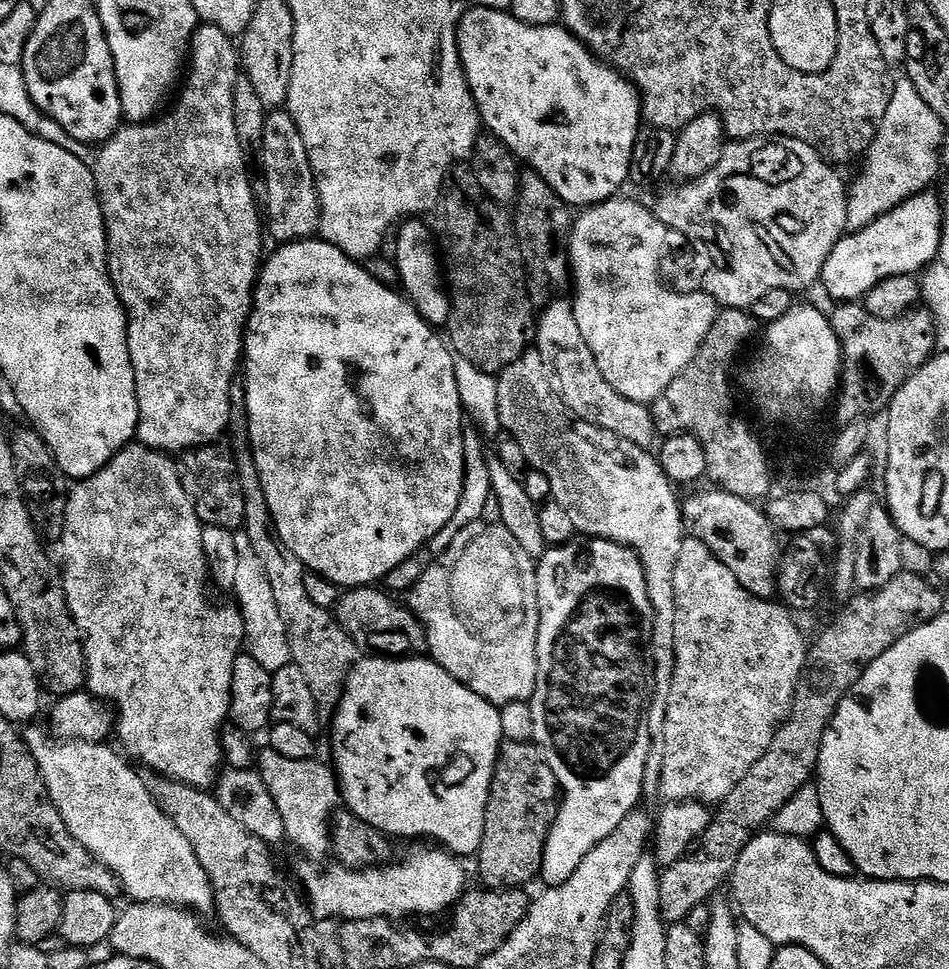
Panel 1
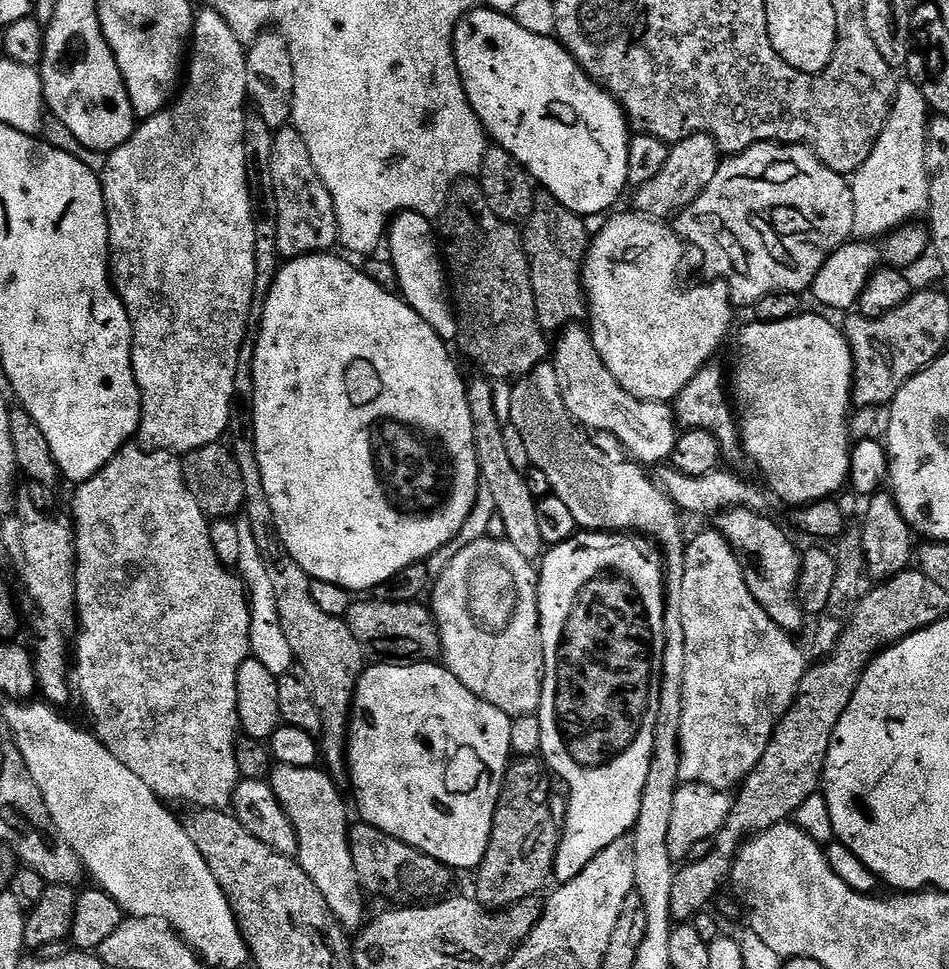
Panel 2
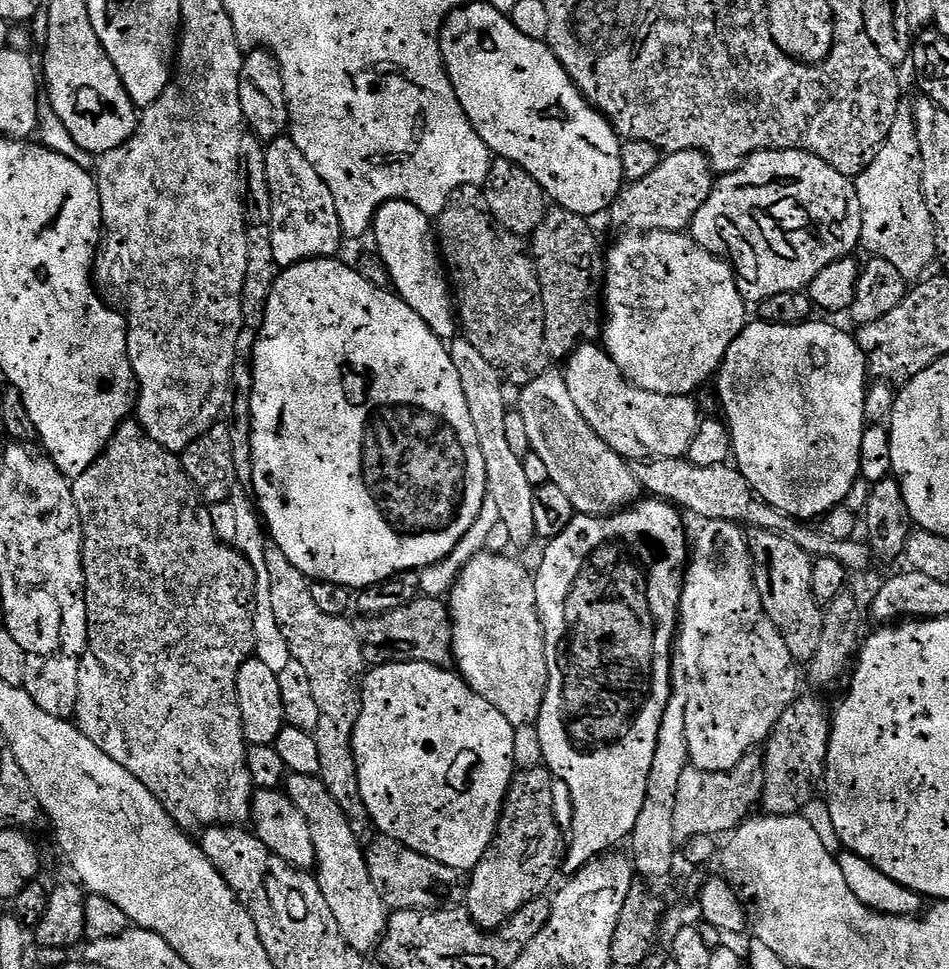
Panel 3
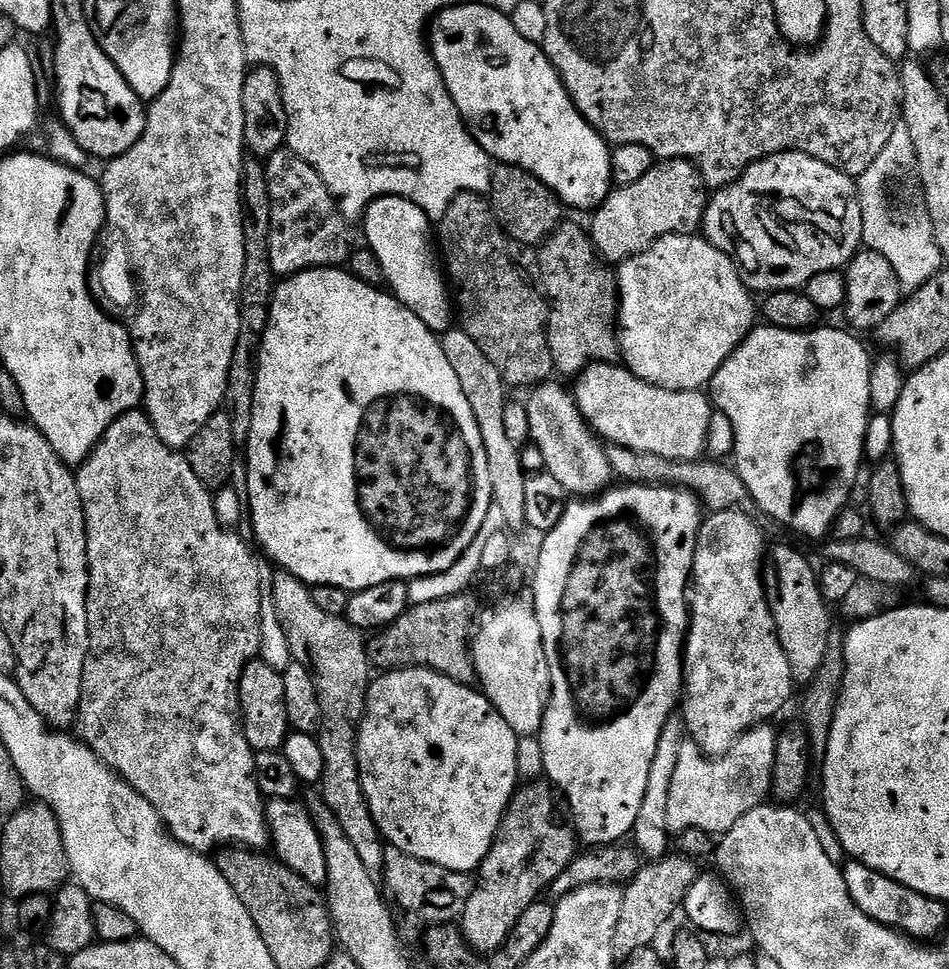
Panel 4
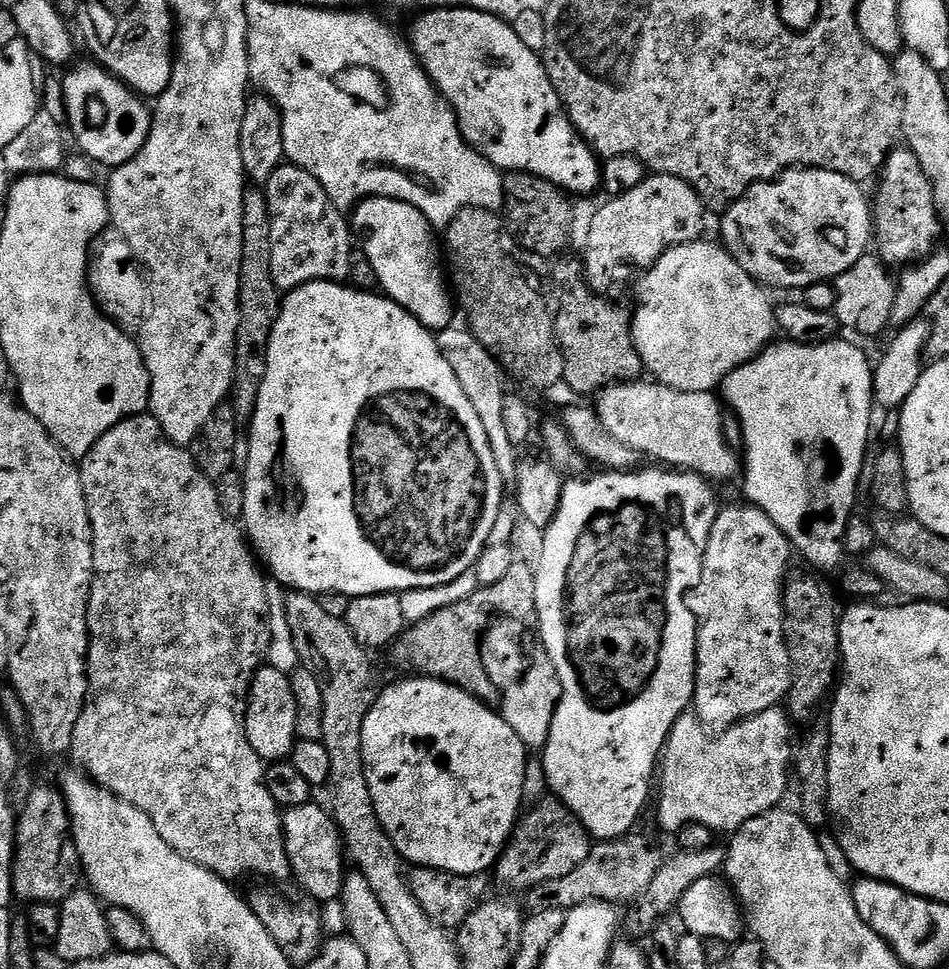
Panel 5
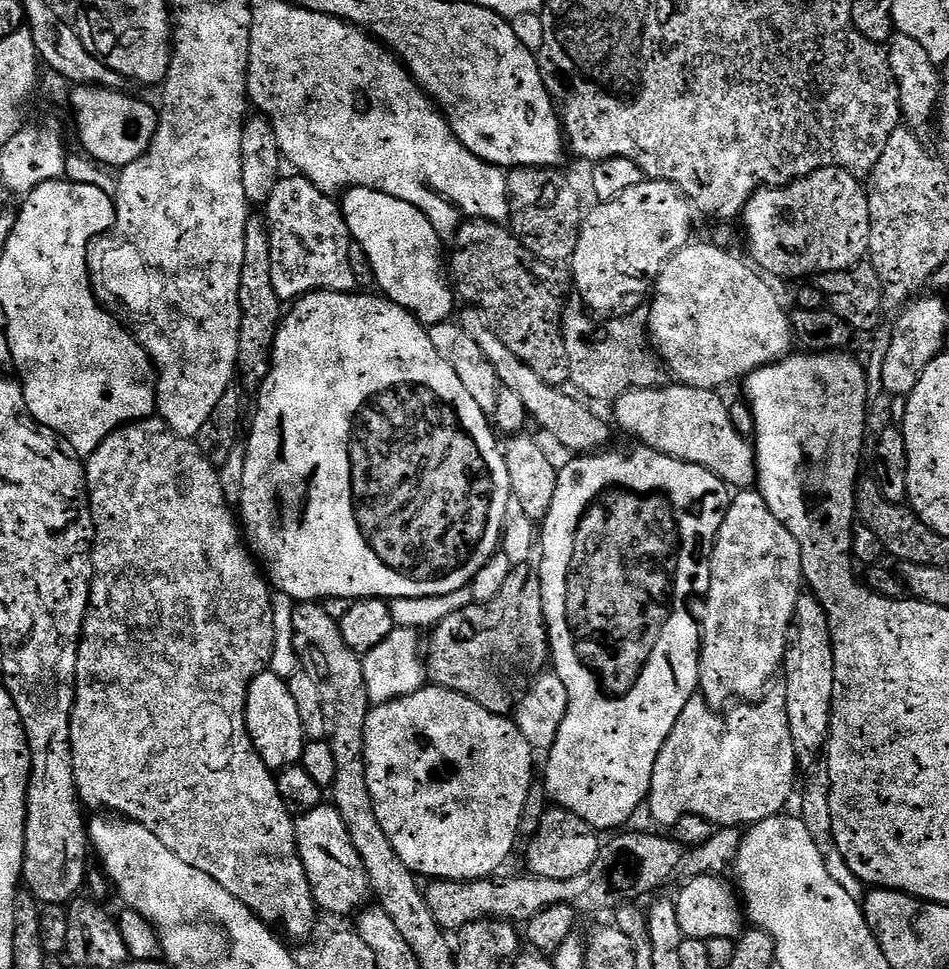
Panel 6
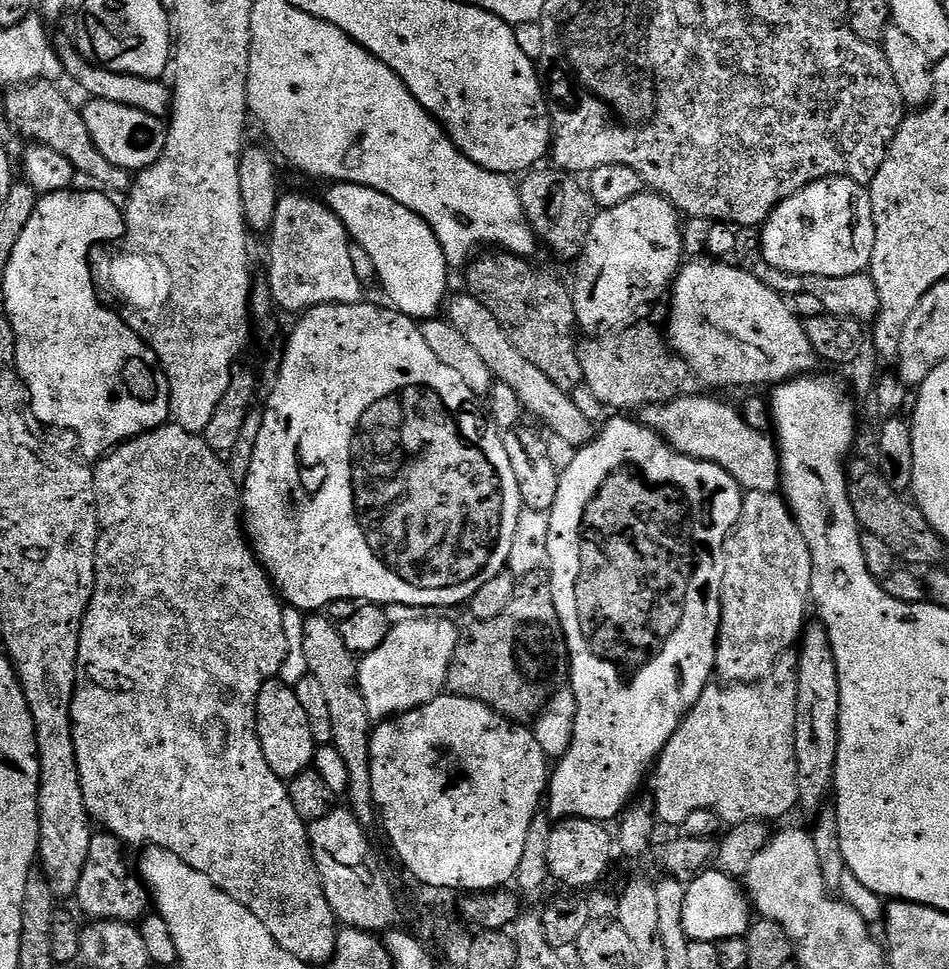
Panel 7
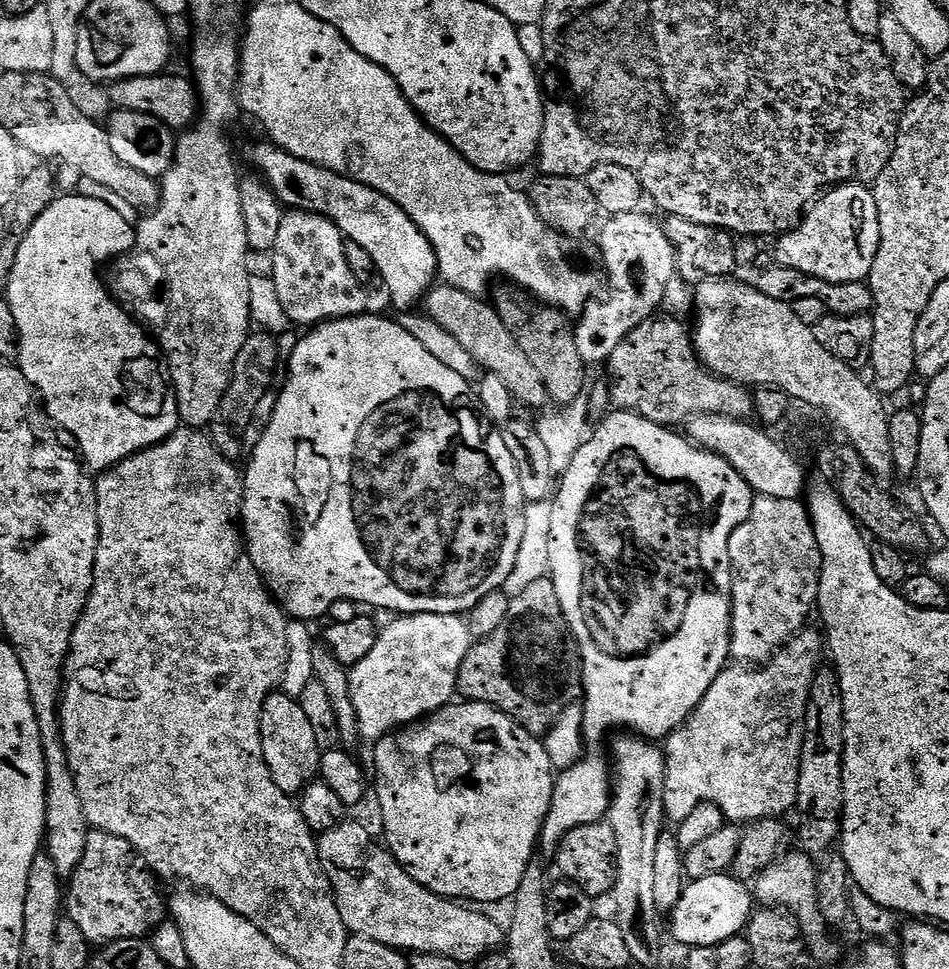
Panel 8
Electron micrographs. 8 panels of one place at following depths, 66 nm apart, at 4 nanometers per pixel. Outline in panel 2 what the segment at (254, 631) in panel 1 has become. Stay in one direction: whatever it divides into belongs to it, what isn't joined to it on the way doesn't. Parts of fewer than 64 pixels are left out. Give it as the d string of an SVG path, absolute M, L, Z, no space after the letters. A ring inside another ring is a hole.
M240 518L235 521L239 535L239 557L235 567L238 575L248 590L248 602L252 606L250 614L250 642L252 643L251 655L270 674L277 678L293 671L294 657L290 650L290 642L286 642L286 634L282 630L282 622L278 618L278 602L274 602L274 586L266 571L266 562L262 562L262 550L258 550L258 542L254 542L254 530L250 530L250 522Z

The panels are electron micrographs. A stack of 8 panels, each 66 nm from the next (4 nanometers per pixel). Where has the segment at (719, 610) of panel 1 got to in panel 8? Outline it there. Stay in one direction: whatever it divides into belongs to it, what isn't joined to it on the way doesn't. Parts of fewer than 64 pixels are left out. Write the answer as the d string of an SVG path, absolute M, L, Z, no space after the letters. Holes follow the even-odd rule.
M756 496L746 522L739 524L728 540L728 553L732 559L732 637L728 650L733 661L759 666L771 660L777 650L783 648L807 625L804 623L808 615L811 612L813 615L817 607L820 551L807 507L800 500Z

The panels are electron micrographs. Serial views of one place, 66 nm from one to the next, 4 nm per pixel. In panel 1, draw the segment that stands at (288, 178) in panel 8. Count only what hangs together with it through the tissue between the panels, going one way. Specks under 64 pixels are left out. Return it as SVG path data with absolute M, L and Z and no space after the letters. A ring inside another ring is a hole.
M408 218L399 225L396 236L396 269L400 272L400 284L407 299L415 304L416 312L427 324L447 325L452 313L452 301L446 291L446 276L442 271L442 260L438 255L438 240L433 229L424 225L420 218Z

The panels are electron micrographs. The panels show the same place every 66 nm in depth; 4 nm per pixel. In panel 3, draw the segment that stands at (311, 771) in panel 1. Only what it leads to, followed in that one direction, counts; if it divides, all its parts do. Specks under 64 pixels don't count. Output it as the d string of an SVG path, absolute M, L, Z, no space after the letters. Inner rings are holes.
M291 774L286 780L286 791L310 826L310 839L314 842L316 855L314 875L322 890L322 898L326 898L334 919L338 921L342 938L353 953L375 953L387 929L390 912L378 890L374 890L374 878L368 869L366 848L361 837L354 834L346 814L342 814L342 806L334 802L330 790L326 790L319 776Z

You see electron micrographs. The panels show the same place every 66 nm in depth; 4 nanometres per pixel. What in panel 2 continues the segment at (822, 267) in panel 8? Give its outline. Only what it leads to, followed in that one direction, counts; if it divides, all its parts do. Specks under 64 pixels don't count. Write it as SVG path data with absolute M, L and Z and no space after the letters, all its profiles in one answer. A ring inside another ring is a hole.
M755 144L747 148L745 152L729 155L721 163L714 180L706 186L706 190L701 192L701 196L693 204L680 212L675 217L674 222L676 222L676 224L674 223L675 231L689 245L692 243L704 255L704 260L708 263L709 270L716 275L713 277L726 278L728 291L732 294L733 305L748 304L748 306L752 306L768 292L807 293L811 289L818 270L822 270L826 258L830 258L830 254L834 254L834 250L838 250L853 239L854 198L852 197L852 186L845 177L839 176L837 172L826 167L810 149L802 144Z

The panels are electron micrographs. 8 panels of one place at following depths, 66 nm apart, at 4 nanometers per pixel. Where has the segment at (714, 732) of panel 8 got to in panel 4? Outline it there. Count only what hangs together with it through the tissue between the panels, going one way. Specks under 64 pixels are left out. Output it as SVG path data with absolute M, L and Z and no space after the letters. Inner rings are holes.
M772 726L754 728L741 736L740 741L728 751L728 755L715 758L706 756L699 743L685 742L678 754L678 767L674 770L674 778L670 784L669 832L681 834L693 828L711 834L723 834L731 830L738 818L750 814L750 810L761 807L767 801L764 799L773 795L772 779L776 769L777 739L777 729L772 729Z

